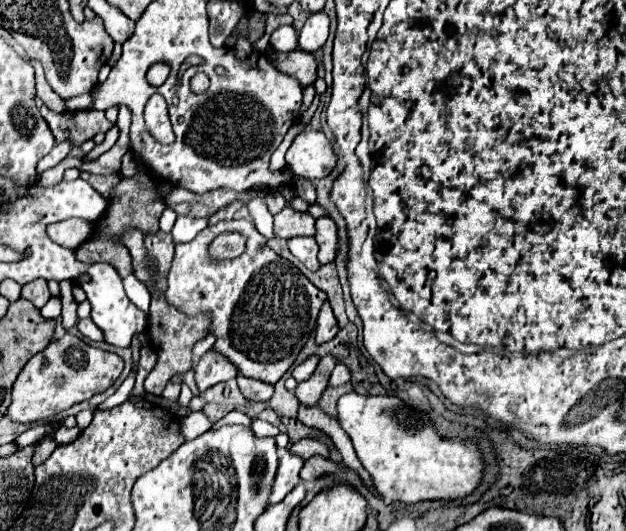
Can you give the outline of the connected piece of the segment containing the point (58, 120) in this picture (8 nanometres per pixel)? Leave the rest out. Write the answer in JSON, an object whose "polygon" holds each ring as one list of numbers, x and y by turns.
{"polygon":[[48,107,40,109,44,121,48,123,56,143,62,143,66,137,74,141,74,147,80,147,84,141,92,139,96,133,106,133,112,129,112,123,104,117,104,111,66,111,54,113]]}

